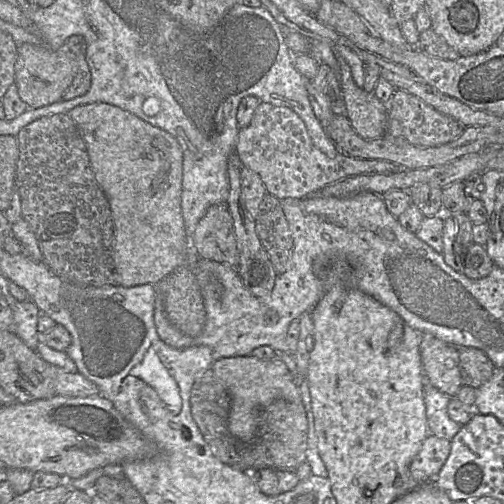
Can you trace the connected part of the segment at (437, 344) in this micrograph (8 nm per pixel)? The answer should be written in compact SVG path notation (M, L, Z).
M422 334L420 355L425 380L438 391L455 397L463 384L459 370L459 348Z

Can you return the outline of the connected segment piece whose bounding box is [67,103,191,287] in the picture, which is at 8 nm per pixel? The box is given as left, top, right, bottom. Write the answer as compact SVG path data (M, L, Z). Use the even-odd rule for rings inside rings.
M91 103L79 105L67 113L75 122L81 133L89 154L89 160L97 182L105 193L114 222L114 239L113 239L113 258L115 270L117 273L118 285L124 287L133 287L142 284L157 285L162 279L173 272L177 267L185 265L188 249L191 247L191 241L186 233L183 212L181 206L182 199L182 179L183 179L183 152L177 139L167 131L155 127L150 123L142 120L136 115L119 108L118 106L108 103Z

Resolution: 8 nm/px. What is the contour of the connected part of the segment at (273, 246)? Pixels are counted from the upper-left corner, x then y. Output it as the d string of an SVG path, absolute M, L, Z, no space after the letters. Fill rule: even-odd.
M266 193L254 219L256 233L277 274L284 273L290 261L293 237L280 200Z

